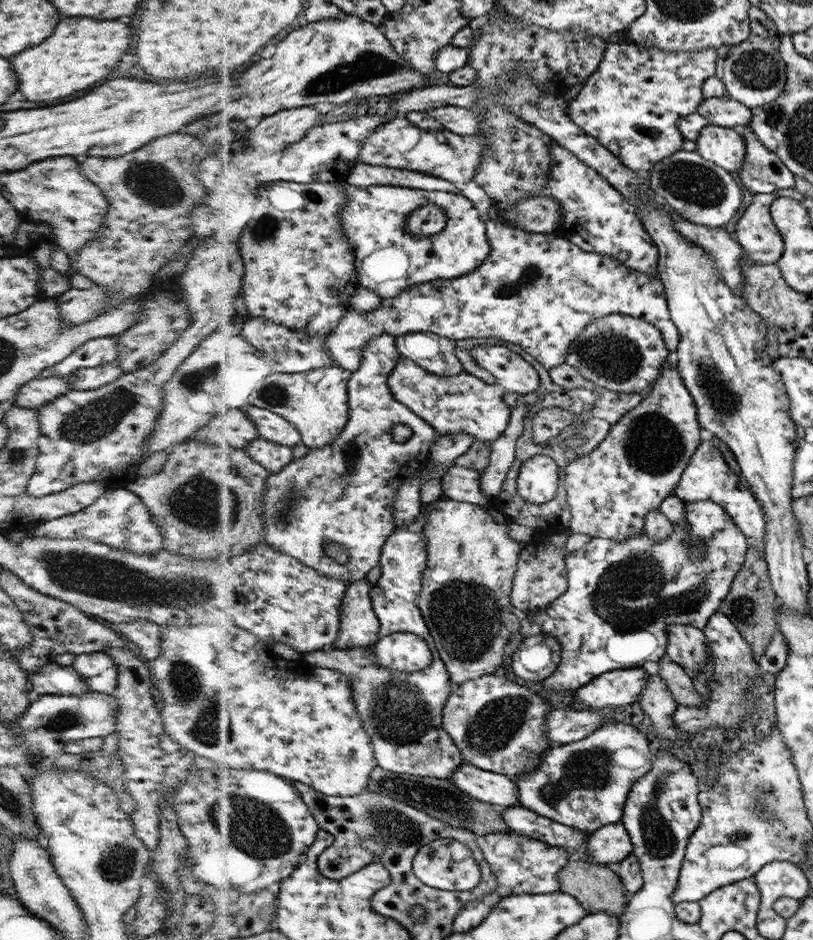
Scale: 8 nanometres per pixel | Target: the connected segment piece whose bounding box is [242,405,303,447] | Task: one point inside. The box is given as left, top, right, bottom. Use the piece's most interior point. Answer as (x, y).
(274, 427)

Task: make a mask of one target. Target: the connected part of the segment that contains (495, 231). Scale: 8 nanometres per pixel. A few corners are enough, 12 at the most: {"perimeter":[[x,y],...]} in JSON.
{"perimeter":[[492,220],[476,272],[346,312],[356,372],[384,334],[521,346],[549,372],[589,324],[650,321],[663,282],[552,233]]}

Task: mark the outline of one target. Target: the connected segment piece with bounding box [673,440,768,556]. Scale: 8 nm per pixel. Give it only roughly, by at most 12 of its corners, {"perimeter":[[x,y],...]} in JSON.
{"perimeter":[[703,440],[673,491],[716,501],[765,555],[764,506]]}

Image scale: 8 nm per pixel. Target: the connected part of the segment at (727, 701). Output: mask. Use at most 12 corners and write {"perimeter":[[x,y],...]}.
{"perimeter":[[724,614],[703,633],[712,651],[712,694],[678,705],[680,733],[731,730],[754,699],[742,697],[763,677],[747,640]]}

